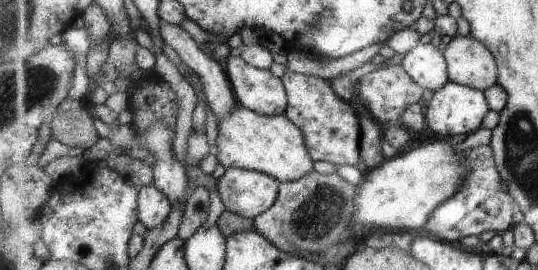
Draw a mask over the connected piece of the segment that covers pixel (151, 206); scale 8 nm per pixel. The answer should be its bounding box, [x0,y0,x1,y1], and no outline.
[139,185,173,230]

